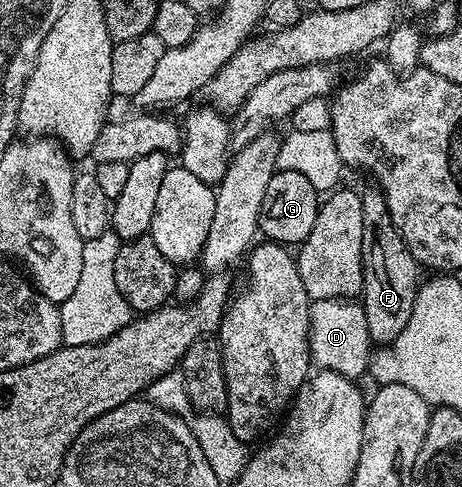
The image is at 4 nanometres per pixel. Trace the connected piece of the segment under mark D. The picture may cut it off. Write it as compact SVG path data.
M345 297L312 301L309 343L311 360L316 370L328 369L352 379L359 379L362 373L364 376L371 363L373 342L369 335L369 319L362 304L358 300Z

